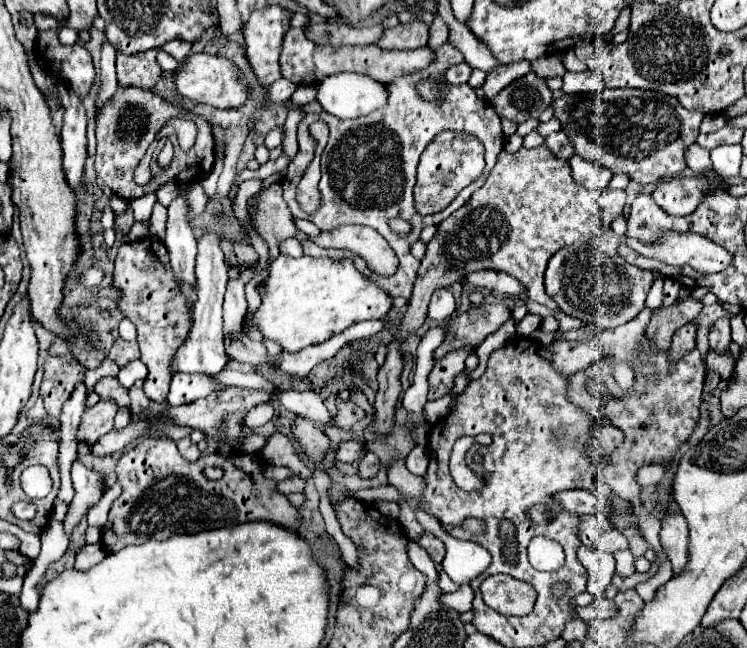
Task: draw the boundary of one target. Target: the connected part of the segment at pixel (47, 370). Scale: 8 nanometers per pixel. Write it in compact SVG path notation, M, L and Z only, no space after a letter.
M52 357L44 363L44 379L40 385L40 397L48 415L59 418L61 406L72 395L74 387L84 381L84 367L70 357Z

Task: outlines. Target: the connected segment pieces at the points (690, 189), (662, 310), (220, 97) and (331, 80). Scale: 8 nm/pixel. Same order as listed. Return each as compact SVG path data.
M710 169L702 175L664 181L652 191L652 197L666 213L684 217L696 211L696 205L704 201L704 193L714 191L728 191L728 185L724 183L724 177Z
M694 297L676 301L674 305L668 305L668 307L664 305L658 307L652 313L652 319L648 325L648 333L654 339L652 343L656 343L654 349L668 349L674 331L686 325L688 321L692 321L700 311L702 311L702 303L696 301Z
M196 53L190 55L176 71L174 71L174 85L178 95L188 97L196 103L204 103L216 109L236 109L244 105L246 93L246 79L242 77L240 69L226 57L210 55L210 53Z
M336 73L320 81L316 101L338 119L368 115L386 103L386 85L360 73Z

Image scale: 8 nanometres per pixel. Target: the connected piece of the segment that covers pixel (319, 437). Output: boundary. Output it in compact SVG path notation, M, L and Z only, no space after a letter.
M296 417L294 421L294 435L298 437L302 449L306 449L306 455L310 455L310 463L318 463L322 453L322 449L328 449L328 437L314 425L314 421L306 419L306 417Z

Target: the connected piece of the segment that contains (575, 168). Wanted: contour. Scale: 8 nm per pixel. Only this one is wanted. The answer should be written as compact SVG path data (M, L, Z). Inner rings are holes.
M574 155L568 163L572 169L572 177L578 181L578 185L582 185L586 189L604 189L612 179L612 173L608 169L588 163L578 155Z

